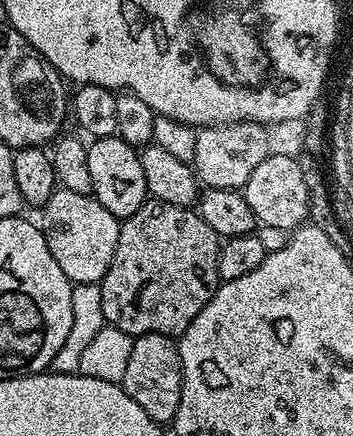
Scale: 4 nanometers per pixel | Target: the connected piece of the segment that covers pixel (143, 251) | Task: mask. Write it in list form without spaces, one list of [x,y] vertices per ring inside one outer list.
[[[146,200],[139,212],[120,223],[118,247],[111,257],[110,267],[99,283],[106,323],[132,336],[147,333],[170,336],[182,334],[191,324],[191,320],[199,316],[207,300],[211,300],[221,282],[219,256],[222,245],[222,239],[217,237],[211,224],[207,224],[207,220],[203,220],[196,209]]]

